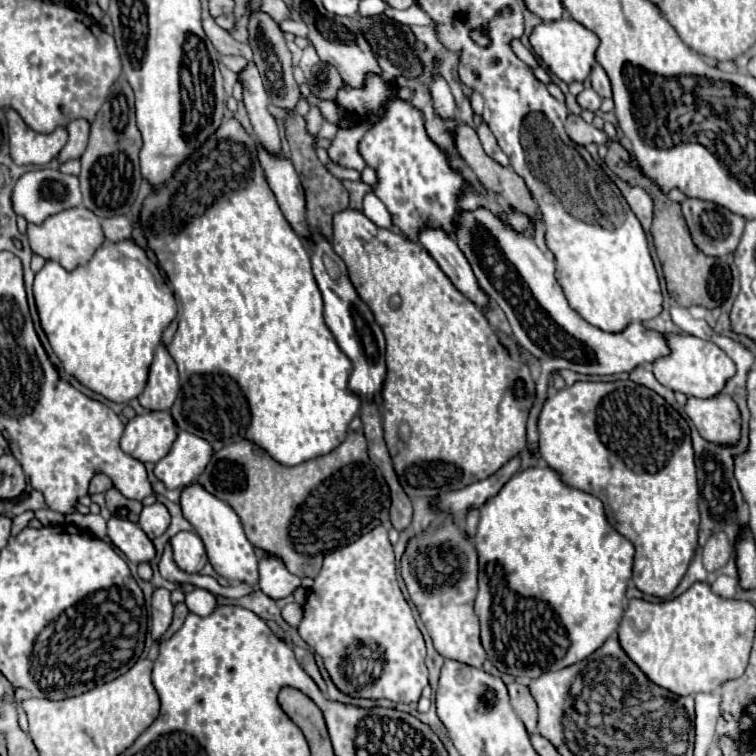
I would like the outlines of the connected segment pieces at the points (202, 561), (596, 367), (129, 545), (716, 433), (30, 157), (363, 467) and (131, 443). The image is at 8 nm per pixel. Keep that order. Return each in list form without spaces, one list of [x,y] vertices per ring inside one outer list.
[[[178,531],[170,543],[174,549],[174,561],[186,573],[198,573],[208,563],[204,543],[194,531]]]
[[[490,209],[458,211],[454,217],[454,237],[480,287],[506,313],[514,339],[540,361],[540,389],[544,389],[552,371],[570,369],[584,375],[614,375],[630,371],[644,361],[652,363],[652,359],[660,355],[668,355],[662,333],[650,331],[638,321],[632,321],[620,333],[608,333],[584,321],[568,305],[554,277],[554,263],[544,257],[530,233],[514,231],[506,219],[496,217]]]
[[[118,517],[108,519],[108,535],[112,543],[134,563],[150,563],[154,559],[156,551],[152,541],[144,535],[140,525],[132,521],[124,521]]]
[[[724,391],[708,399],[688,397],[684,411],[704,439],[712,443],[736,443],[740,439],[740,411]]]
[[[6,109],[10,153],[16,165],[46,165],[68,141],[64,127],[58,127],[50,135],[32,131],[14,109]]]
[[[348,431],[344,443],[332,453],[296,467],[284,467],[276,463],[264,449],[250,441],[238,441],[212,455],[202,477],[198,477],[198,483],[202,483],[212,495],[226,501],[240,515],[248,541],[258,551],[282,559],[286,569],[298,577],[316,577],[320,573],[322,559],[330,549],[346,547],[354,543],[360,533],[364,535],[382,525],[382,515],[390,507],[388,485],[368,457],[362,431]]]
[[[148,411],[128,421],[120,447],[142,463],[158,463],[172,447],[178,429],[172,423],[170,411]]]

